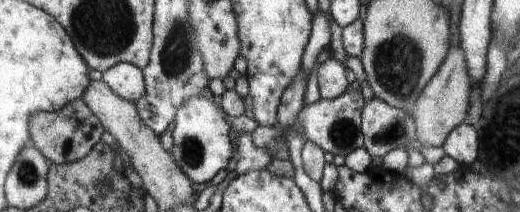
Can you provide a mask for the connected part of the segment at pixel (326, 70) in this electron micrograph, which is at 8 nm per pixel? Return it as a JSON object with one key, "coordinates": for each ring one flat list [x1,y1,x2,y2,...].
{"coordinates":[[329,58,328,62,322,62,318,66,319,93,323,99,338,98,347,91,349,83,346,79,346,69,344,64,334,58]]}

